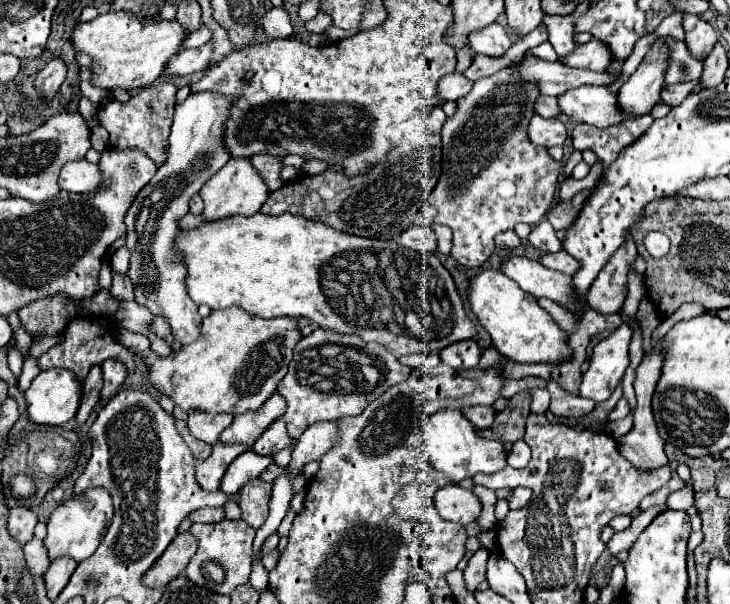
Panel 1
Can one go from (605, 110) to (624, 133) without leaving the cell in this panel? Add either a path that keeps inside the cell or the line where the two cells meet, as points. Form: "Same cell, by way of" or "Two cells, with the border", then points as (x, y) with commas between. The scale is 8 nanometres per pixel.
Two cells, with the border (580, 123), (590, 124), (591, 126), (594, 126), (598, 129), (607, 129), (622, 124), (623, 122), (626, 122), (630, 119)

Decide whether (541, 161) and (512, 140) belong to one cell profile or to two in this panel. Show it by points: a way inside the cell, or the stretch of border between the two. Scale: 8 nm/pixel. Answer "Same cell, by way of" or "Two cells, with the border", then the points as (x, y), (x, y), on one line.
Same cell, by way of (521, 167)

